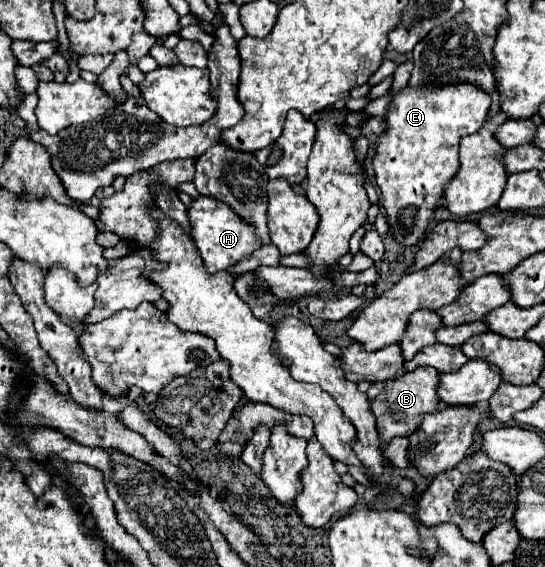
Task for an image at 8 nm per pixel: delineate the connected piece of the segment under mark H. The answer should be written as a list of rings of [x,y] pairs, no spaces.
[[[205,196],[195,198],[187,208],[187,214],[191,222],[191,238],[209,272],[229,270],[237,260],[249,256],[253,250],[259,248],[253,226],[241,222],[241,218],[237,218],[237,214],[229,210],[229,206],[225,206],[223,202],[217,202],[215,198],[205,198]]]

